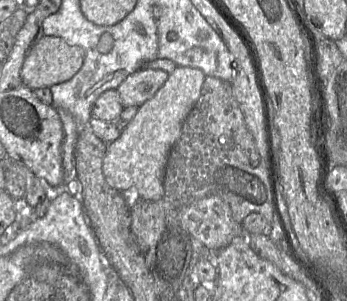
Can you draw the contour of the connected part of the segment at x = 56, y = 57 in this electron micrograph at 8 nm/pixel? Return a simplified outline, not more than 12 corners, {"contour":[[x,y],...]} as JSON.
{"contour":[[42,36],[22,66],[32,90],[70,80],[85,51]]}

